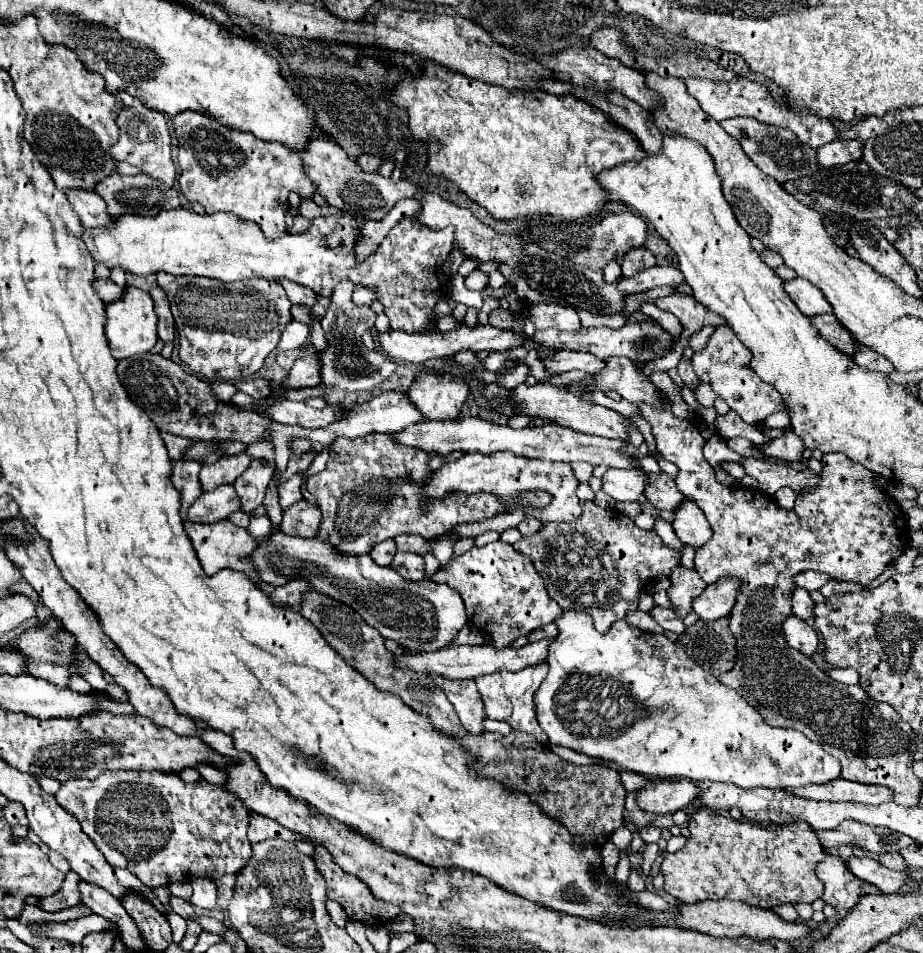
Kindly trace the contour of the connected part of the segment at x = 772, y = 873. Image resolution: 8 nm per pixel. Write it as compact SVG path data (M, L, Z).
M699 809L689 821L689 839L677 853L665 853L661 873L665 877L665 891L683 903L697 903L707 899L733 899L753 907L771 909L783 903L813 903L821 897L823 883L817 879L815 867L825 857L817 833L807 823L761 825L753 821L735 821L721 813Z

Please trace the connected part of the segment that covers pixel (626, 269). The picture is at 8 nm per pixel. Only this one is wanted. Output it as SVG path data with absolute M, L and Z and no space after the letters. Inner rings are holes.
M635 249L635 251L631 251L631 253L627 253L623 257L621 269L623 269L623 275L625 277L631 277L631 275L635 275L641 269L653 267L655 263L657 261L655 261L655 257L653 257L653 253L649 249Z

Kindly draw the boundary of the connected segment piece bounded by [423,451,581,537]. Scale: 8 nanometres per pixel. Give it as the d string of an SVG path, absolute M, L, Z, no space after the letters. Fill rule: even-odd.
M497 451L493 455L465 453L461 459L445 463L441 469L437 469L431 483L425 485L423 495L435 497L435 499L445 497L445 493L449 493L449 491L463 491L463 493L487 491L487 493L497 495L507 505L507 509L503 513L495 515L493 519L485 519L483 523L465 523L465 525L457 525L453 529L459 537L477 537L491 529L503 533L505 529L517 527L517 523L521 521L521 515L537 517L541 523L577 519L581 515L579 499L575 497L577 485L579 485L579 479L575 477L569 463L553 463L553 461L545 461L545 459L525 459L525 457L513 455L511 451ZM525 491L545 491L545 493L551 493L553 499L551 499L549 507L543 507L543 509L521 507L517 501L519 501L519 493L525 493Z

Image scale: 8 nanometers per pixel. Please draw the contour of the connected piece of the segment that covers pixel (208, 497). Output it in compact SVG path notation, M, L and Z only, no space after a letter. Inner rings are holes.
M221 485L195 499L189 507L189 519L195 523L217 523L225 521L235 511L241 511L237 491L233 491L233 485Z

